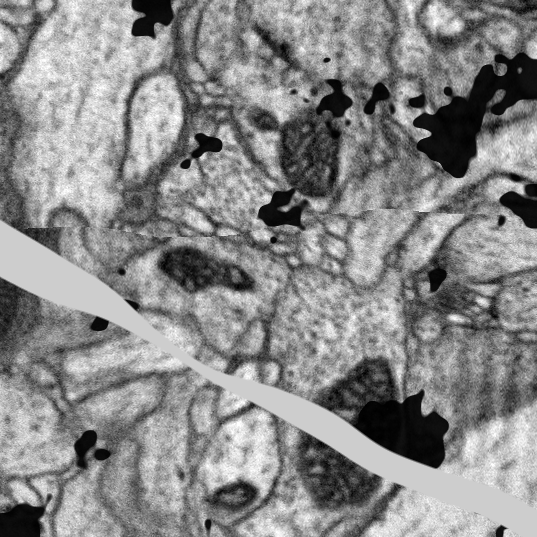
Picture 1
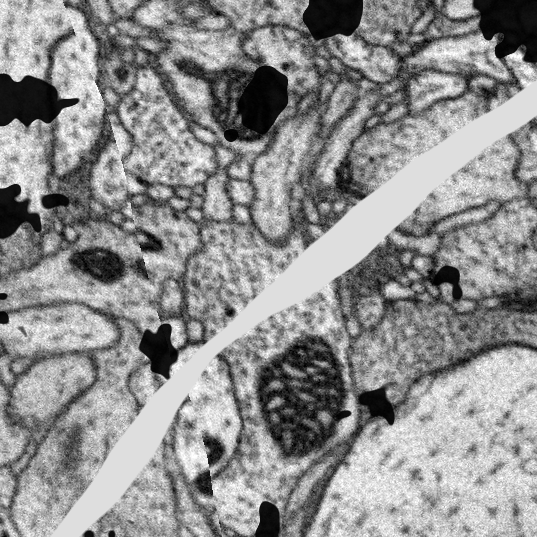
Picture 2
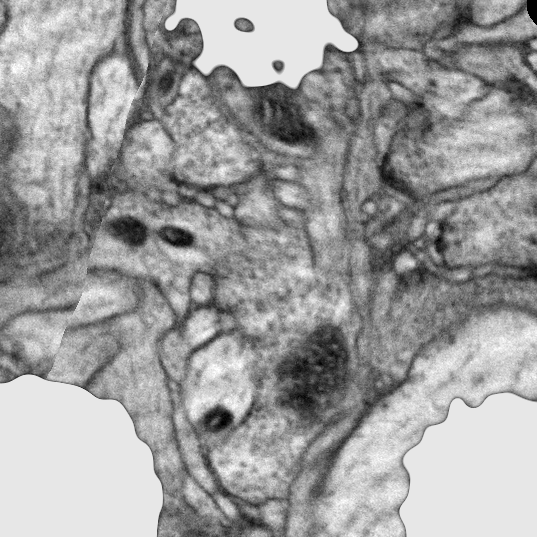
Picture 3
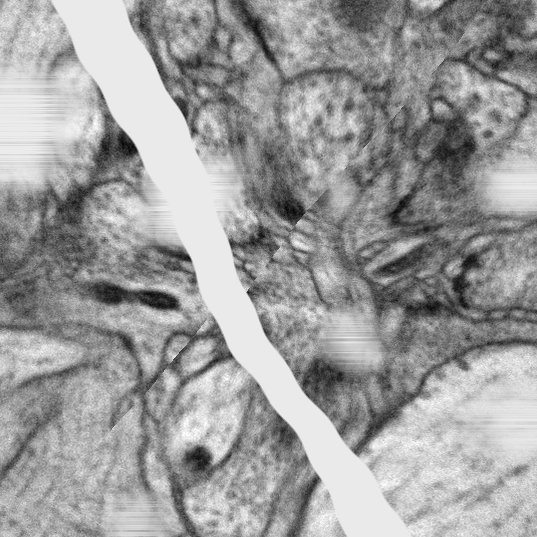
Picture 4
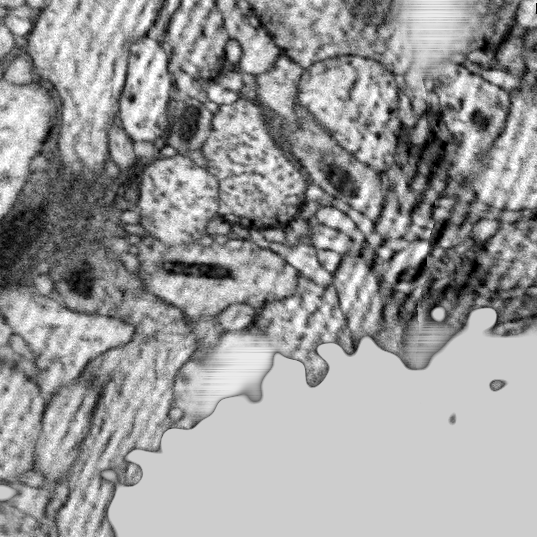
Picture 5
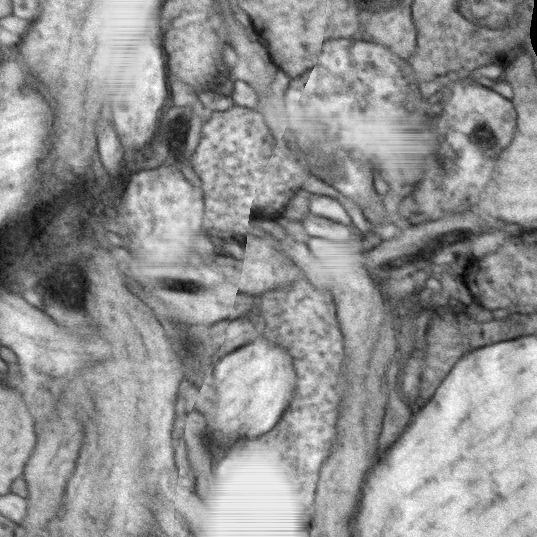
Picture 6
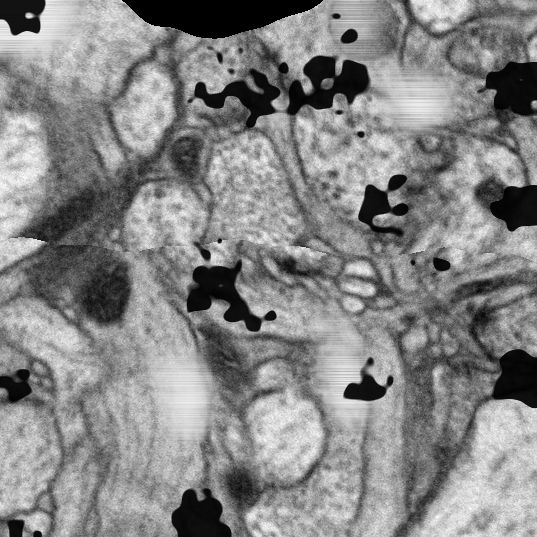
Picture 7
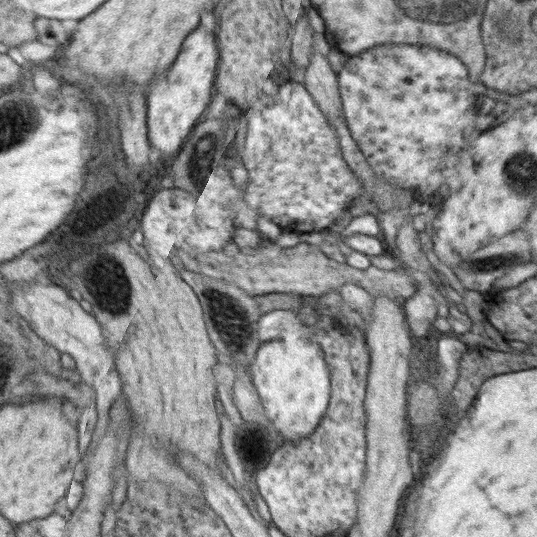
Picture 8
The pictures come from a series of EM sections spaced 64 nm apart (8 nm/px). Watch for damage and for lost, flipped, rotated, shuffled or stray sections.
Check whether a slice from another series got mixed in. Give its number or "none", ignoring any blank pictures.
none

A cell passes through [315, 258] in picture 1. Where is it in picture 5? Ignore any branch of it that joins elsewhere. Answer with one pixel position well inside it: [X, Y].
[304, 256]

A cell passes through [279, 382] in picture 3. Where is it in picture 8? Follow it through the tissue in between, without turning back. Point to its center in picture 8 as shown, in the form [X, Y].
[314, 495]

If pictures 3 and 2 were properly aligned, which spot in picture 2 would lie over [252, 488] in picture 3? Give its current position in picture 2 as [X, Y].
[249, 522]

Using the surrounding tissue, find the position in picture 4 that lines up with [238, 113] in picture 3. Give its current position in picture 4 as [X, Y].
[245, 174]

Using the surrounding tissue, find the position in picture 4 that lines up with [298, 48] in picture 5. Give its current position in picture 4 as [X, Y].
[284, 54]

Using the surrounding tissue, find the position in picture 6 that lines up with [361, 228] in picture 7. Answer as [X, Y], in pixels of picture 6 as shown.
[363, 166]

